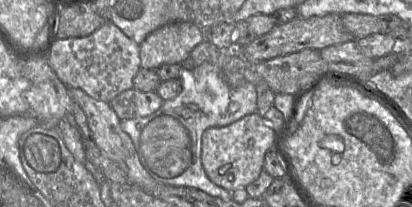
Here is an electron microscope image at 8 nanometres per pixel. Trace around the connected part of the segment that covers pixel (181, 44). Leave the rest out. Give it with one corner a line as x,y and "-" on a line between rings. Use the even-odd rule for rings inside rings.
171,22
152,31
140,44
140,67
157,70
164,64
182,64
191,51
205,40
205,31
190,22

